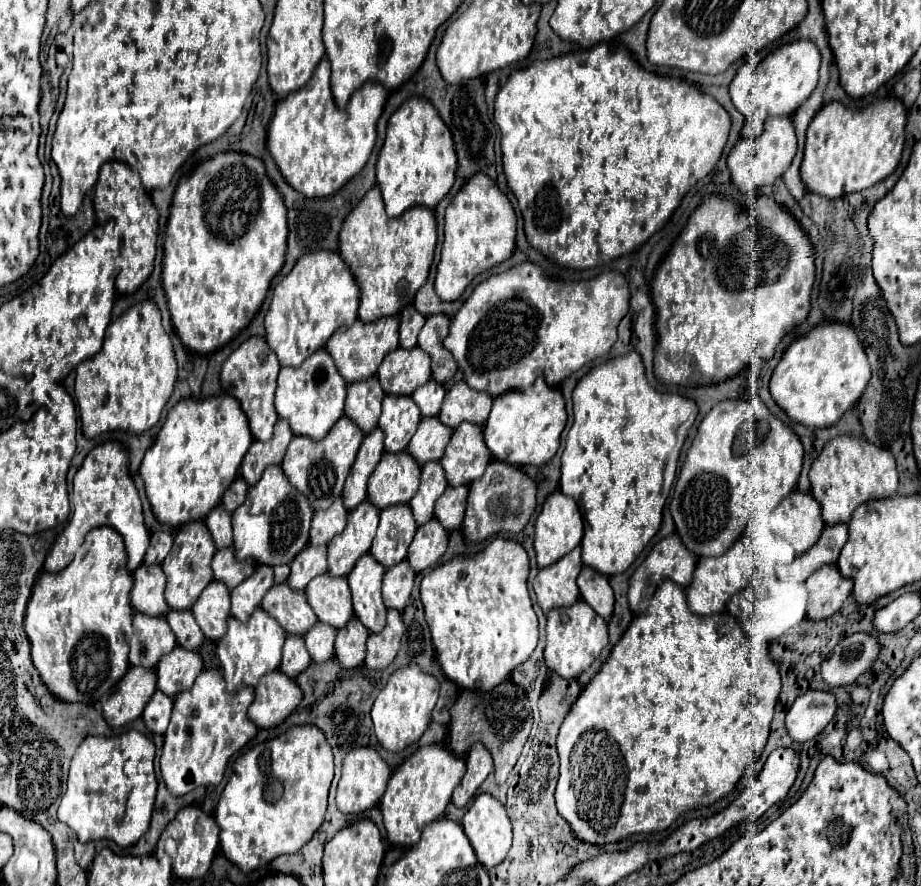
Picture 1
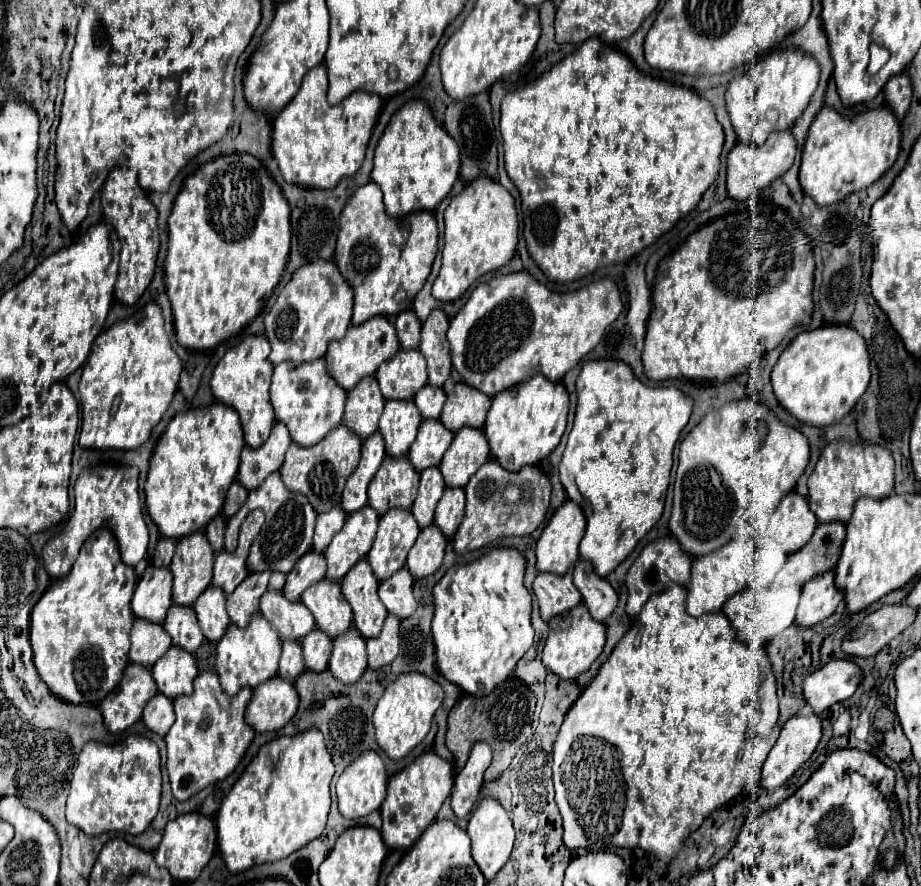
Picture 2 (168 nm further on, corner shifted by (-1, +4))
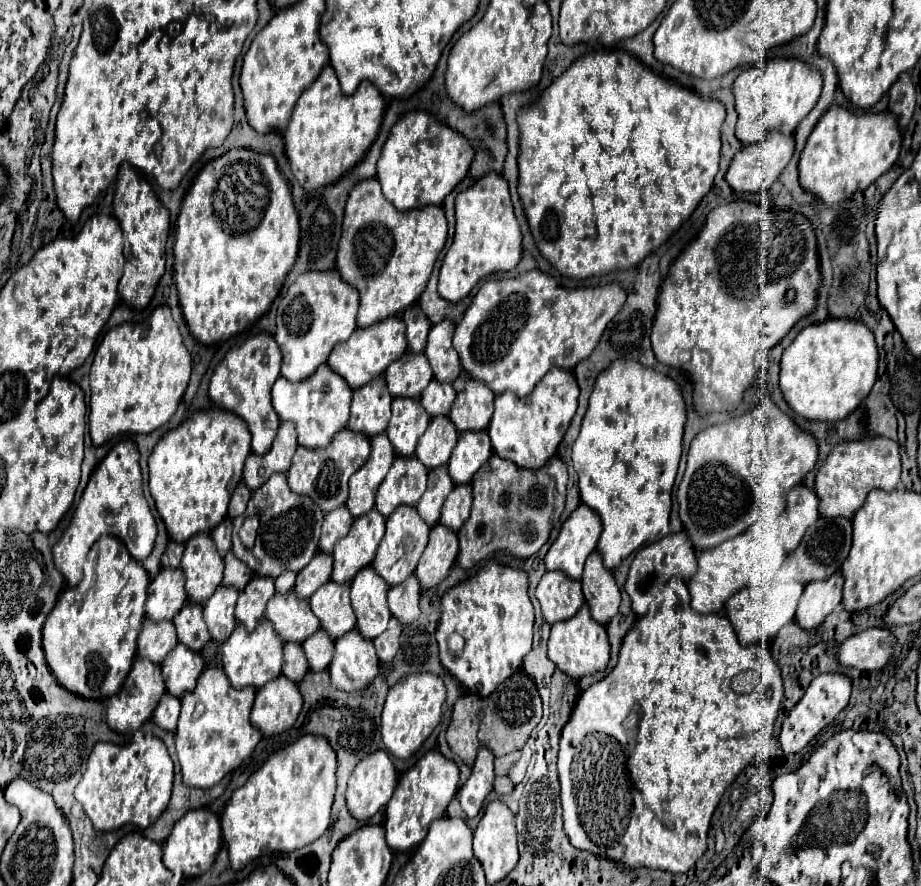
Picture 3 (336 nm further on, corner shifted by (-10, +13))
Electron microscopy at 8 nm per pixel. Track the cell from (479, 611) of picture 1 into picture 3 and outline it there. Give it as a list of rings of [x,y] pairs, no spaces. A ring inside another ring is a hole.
[[[489,560],[477,574],[453,586],[441,598],[441,620],[437,626],[439,658],[469,692],[489,696],[503,680],[519,670],[525,654],[531,650],[533,604],[527,590],[529,580],[523,570]],[[451,634],[461,634],[465,640],[461,656],[451,656],[445,650],[445,640]]]

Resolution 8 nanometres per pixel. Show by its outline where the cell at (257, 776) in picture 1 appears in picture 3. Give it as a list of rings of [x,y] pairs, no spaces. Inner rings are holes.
[[[301,736],[297,742],[275,750],[265,764],[239,788],[233,792],[221,814],[223,840],[229,850],[229,862],[235,870],[241,870],[247,862],[255,860],[263,850],[269,852],[293,852],[313,840],[317,840],[331,822],[331,806],[337,786],[337,756],[325,736]]]

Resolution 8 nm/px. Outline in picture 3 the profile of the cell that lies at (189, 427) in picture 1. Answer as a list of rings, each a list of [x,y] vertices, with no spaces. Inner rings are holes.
[[[223,408],[193,412],[187,420],[183,420],[181,426],[167,432],[157,442],[149,458],[149,490],[167,526],[171,540],[187,542],[189,536],[195,536],[199,532],[211,532],[211,528],[215,528],[215,524],[219,524],[219,520],[227,516],[231,492],[241,482],[243,464],[249,454],[251,454],[251,436],[247,432],[247,424],[239,416],[225,412]]]

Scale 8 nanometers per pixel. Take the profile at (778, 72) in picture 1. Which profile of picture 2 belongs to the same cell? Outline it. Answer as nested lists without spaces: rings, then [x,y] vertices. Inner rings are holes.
[[[798,49],[776,51],[756,61],[750,71],[736,75],[726,89],[726,107],[738,141],[746,145],[760,145],[770,133],[790,129],[810,103],[818,77],[820,69],[814,57]]]

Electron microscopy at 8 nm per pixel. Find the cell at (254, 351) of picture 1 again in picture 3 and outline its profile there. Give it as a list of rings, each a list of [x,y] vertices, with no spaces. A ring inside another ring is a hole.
[[[261,332],[247,342],[243,342],[237,348],[231,348],[221,364],[215,368],[209,384],[209,396],[211,400],[237,414],[251,432],[251,448],[255,454],[267,454],[271,448],[271,442],[277,434],[277,428],[281,424],[273,404],[271,404],[271,388],[275,380],[279,378],[279,364],[281,364],[281,352],[275,344],[275,338],[267,332]]]

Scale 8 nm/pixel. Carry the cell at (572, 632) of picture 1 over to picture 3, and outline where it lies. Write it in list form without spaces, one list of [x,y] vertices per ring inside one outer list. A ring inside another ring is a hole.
[[[583,604],[577,614],[569,620],[557,622],[551,626],[551,636],[549,636],[549,660],[575,680],[595,674],[603,670],[609,662],[609,640],[607,640],[607,630],[603,624],[599,624],[593,616],[587,604]]]

